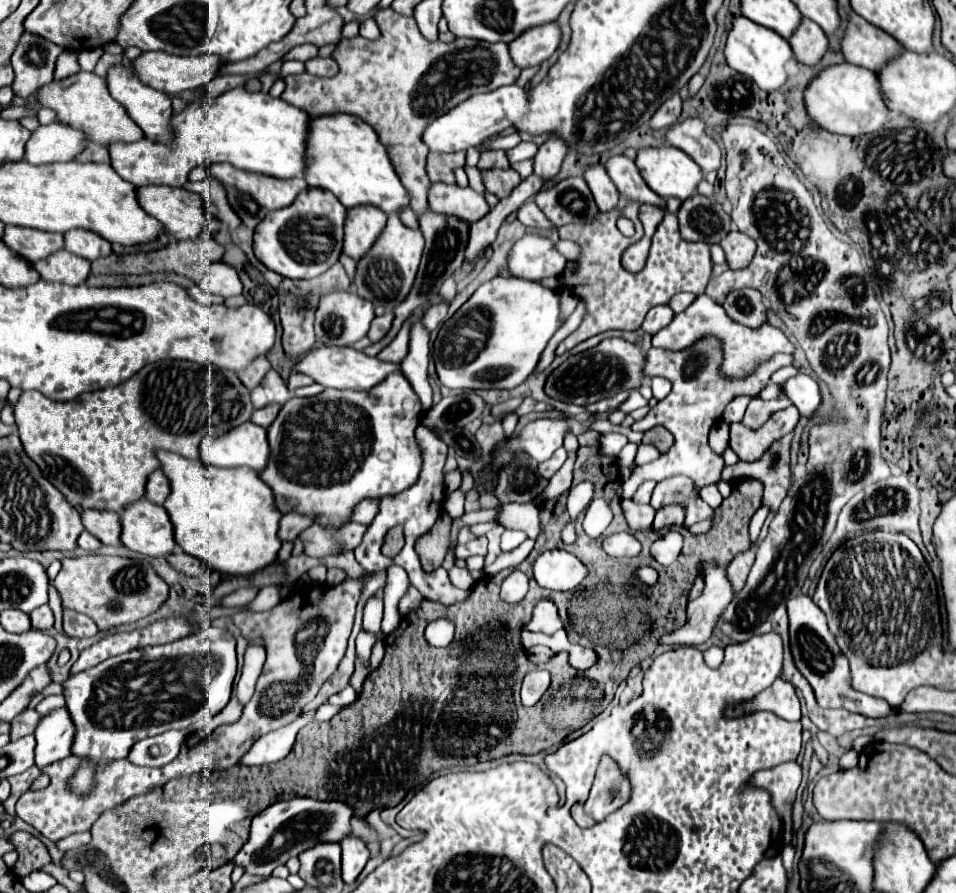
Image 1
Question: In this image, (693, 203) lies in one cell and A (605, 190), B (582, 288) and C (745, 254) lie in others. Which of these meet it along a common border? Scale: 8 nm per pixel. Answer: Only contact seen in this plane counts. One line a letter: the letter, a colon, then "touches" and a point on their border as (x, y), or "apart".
A: apart
B: touches (686, 238)
C: touches (725, 235)

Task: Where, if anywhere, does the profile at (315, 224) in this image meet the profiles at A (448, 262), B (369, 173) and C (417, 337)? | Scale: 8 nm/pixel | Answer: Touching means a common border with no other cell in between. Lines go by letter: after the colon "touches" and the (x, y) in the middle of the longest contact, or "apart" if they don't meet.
A: apart
B: touches (333, 194)
C: apart

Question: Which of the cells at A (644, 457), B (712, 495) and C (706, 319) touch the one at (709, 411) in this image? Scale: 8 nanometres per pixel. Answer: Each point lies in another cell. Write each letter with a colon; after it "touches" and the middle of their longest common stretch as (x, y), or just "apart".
A: touches (648, 462)
B: touches (708, 484)
C: touches (721, 357)

